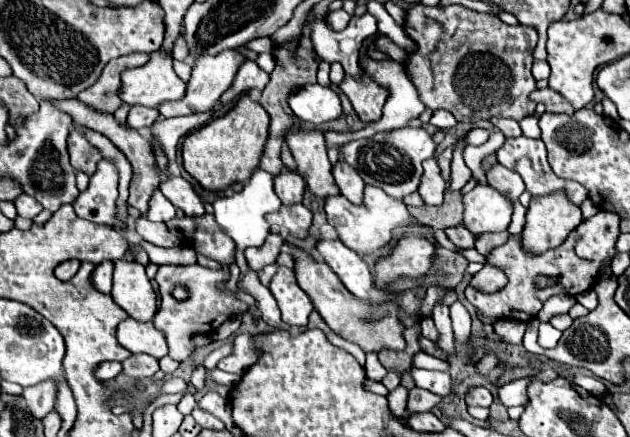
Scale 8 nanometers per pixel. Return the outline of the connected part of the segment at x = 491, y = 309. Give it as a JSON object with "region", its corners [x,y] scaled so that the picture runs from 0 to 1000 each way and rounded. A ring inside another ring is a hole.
{"region":[[[911,529],[905,533],[892,561],[881,570],[873,570],[873,574],[867,574],[867,579],[857,579],[857,584],[841,584],[841,579],[835,579],[832,570],[825,570],[825,556],[822,556],[819,547],[813,547],[813,538],[810,538],[810,547],[806,547],[800,561],[794,561],[794,565],[781,570],[781,574],[771,584],[771,602],[778,602],[778,606],[784,606],[784,611],[790,611],[790,616],[797,616],[797,620],[803,625],[803,634],[806,634],[803,657],[797,657],[794,666],[778,670],[778,675],[762,670],[762,666],[759,666],[759,661],[752,661],[752,657],[743,657],[743,661],[740,661],[740,680],[743,680],[743,689],[746,689],[756,707],[762,707],[765,716],[771,716],[775,725],[784,725],[784,730],[841,735],[841,730],[848,730],[848,725],[854,721],[854,712],[857,712],[860,693],[863,693],[870,680],[883,675],[886,666],[892,666],[892,661],[895,661],[895,670],[905,670],[908,680],[911,680],[911,675],[917,675],[917,670],[927,670],[933,657],[941,654],[943,641],[951,636],[952,618],[959,597],[937,597],[937,593],[924,593],[924,588],[917,588],[917,584],[914,584],[914,570],[910,568],[910,556],[914,556],[914,547],[908,542],[908,533],[911,533]],[[854,629],[867,629],[867,634],[883,638],[883,652],[892,652],[892,661],[889,661],[889,657],[851,661],[851,634],[854,634]]]}

